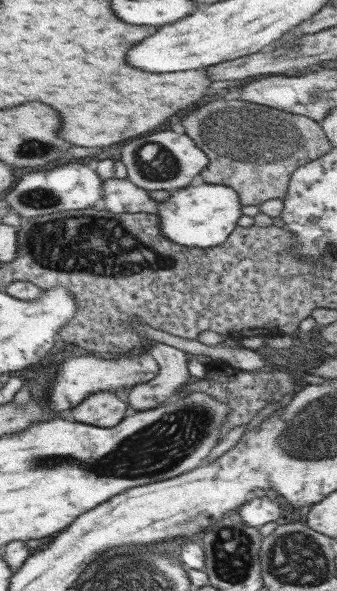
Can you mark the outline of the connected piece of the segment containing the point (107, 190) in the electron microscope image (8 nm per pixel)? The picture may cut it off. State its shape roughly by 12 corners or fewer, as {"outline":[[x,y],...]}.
{"outline":[[126,178],[103,181],[99,208],[156,213],[158,202]]}

